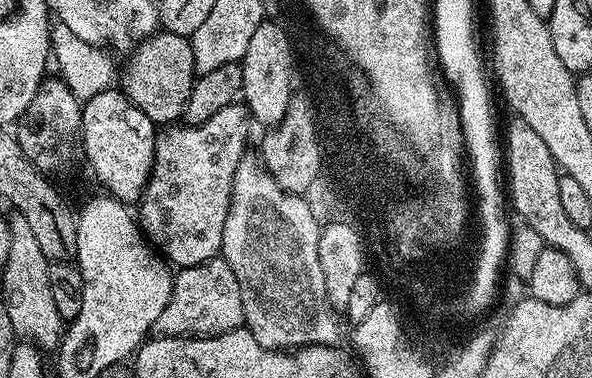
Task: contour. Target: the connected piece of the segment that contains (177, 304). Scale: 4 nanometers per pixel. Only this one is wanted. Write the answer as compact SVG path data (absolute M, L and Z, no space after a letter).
M223 256L211 257L206 263L180 269L172 279L170 303L158 315L155 332L162 337L217 337L244 325L244 308L238 279L224 262Z

